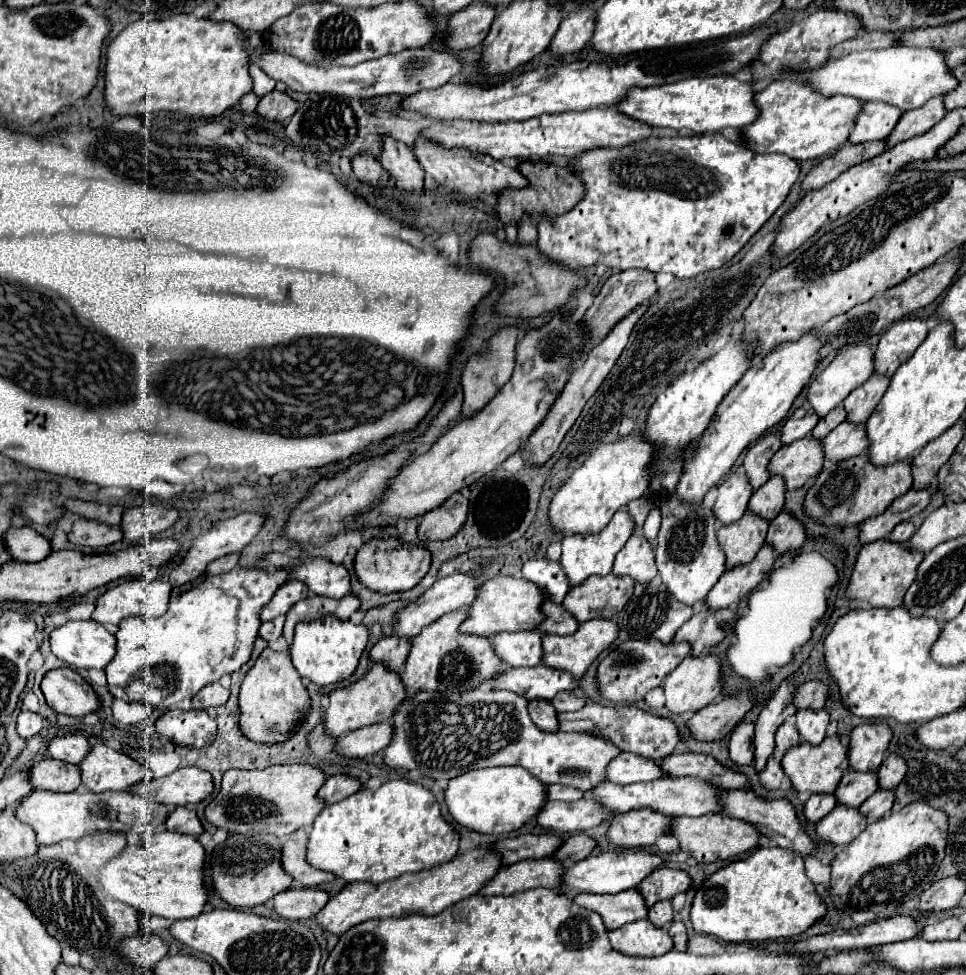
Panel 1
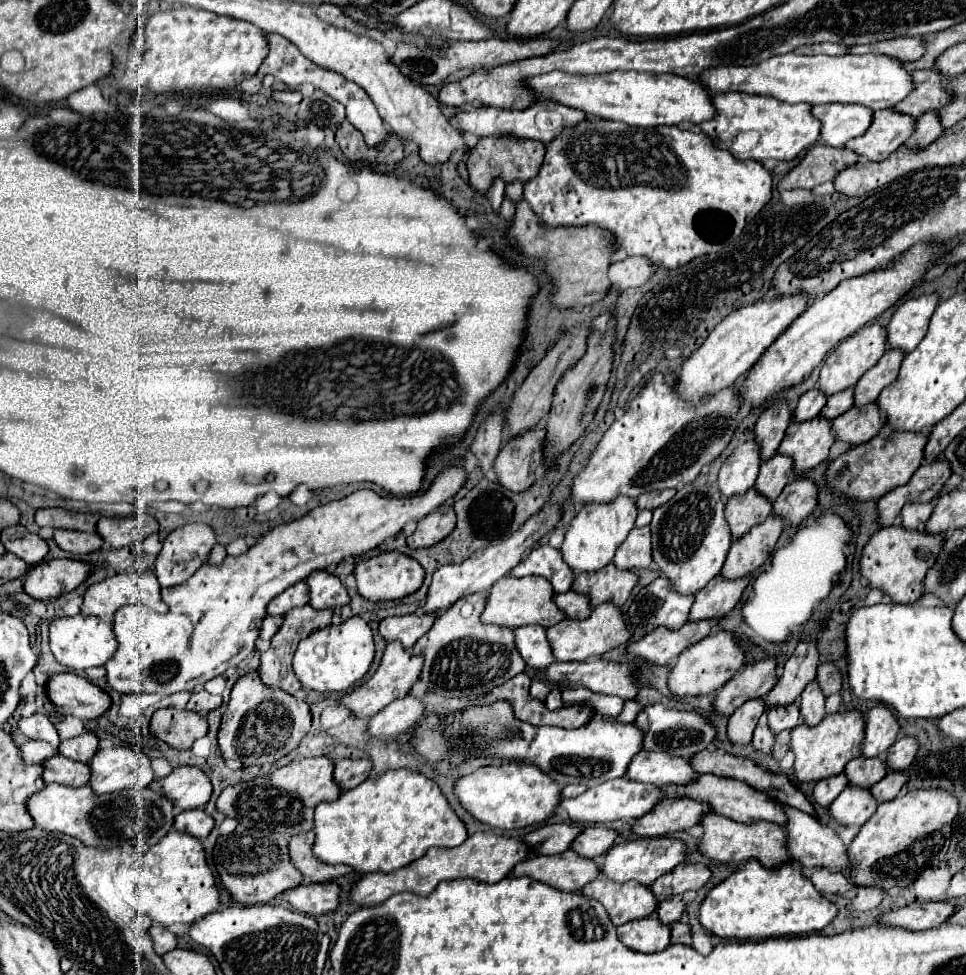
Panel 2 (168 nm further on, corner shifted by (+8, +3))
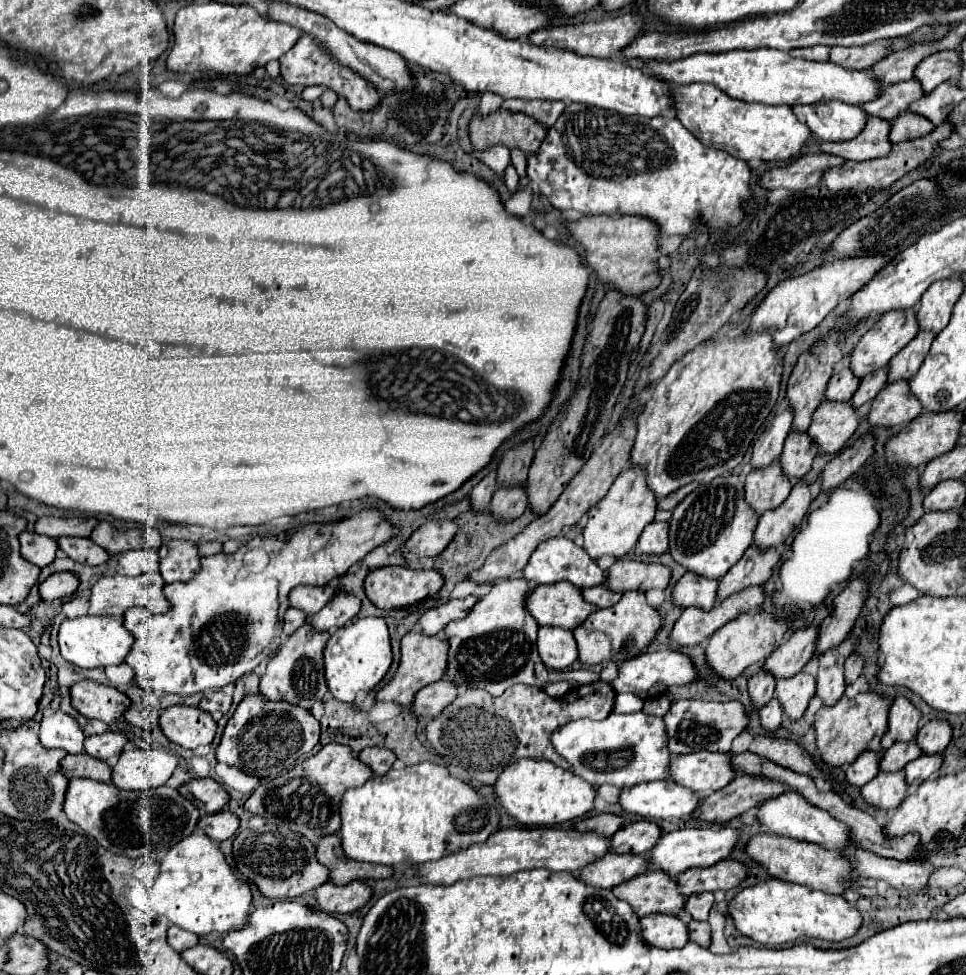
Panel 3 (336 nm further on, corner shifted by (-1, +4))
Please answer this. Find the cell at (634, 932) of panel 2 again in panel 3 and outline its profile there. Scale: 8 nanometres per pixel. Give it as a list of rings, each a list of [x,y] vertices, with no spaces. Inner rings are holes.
[[[647,915],[641,919],[641,937],[645,943],[661,949],[679,949],[683,947],[687,937],[687,927],[683,927],[683,921],[673,915]]]

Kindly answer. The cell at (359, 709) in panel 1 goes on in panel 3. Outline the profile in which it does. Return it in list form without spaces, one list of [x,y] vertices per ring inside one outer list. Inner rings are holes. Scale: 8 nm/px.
[[[411,631],[401,639],[401,663],[397,673],[393,675],[393,679],[389,683],[385,683],[385,687],[381,687],[375,695],[375,701],[393,701],[399,705],[409,705],[413,695],[423,689],[429,683],[435,683],[443,677],[445,669],[447,669],[447,641],[443,641],[439,635],[423,635],[419,631]]]

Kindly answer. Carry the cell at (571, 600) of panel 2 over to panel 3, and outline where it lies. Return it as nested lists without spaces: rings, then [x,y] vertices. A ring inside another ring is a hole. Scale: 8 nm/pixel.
[[[589,587],[583,589],[583,599],[591,605],[595,605],[597,609],[607,609],[611,605],[615,605],[621,599],[621,593],[613,593],[607,587]]]

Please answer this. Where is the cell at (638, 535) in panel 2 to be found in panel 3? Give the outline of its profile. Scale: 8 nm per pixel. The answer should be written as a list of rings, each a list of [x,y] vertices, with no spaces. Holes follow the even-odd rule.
[[[649,523],[635,545],[635,555],[663,555],[669,545],[667,531],[667,523]]]

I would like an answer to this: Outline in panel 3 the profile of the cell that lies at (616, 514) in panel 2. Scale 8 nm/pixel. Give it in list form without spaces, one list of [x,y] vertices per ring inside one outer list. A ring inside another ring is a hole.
[[[627,467],[611,485],[607,495],[589,509],[589,521],[583,529],[583,549],[589,557],[599,561],[603,555],[611,555],[615,559],[625,557],[637,543],[641,531],[653,521],[655,517],[655,495],[645,485],[645,475],[639,467]]]

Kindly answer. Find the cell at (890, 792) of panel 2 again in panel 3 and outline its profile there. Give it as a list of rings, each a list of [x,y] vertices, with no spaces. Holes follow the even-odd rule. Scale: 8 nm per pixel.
[[[921,755],[915,761],[909,761],[909,765],[903,769],[905,771],[905,783],[909,787],[921,785],[925,779],[935,775],[941,767],[941,757],[939,755]]]

